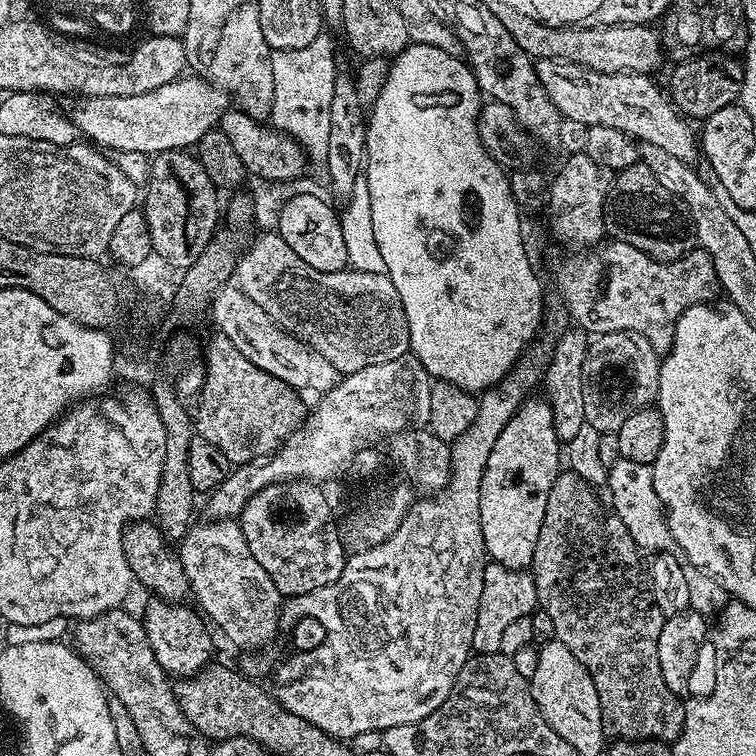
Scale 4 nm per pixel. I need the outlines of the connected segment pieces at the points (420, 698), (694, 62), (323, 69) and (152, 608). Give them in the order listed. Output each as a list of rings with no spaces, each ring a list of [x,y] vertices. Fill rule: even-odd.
[[[517,363],[516,367],[500,379],[499,384],[494,385],[479,397],[476,406],[476,417],[472,425],[458,437],[451,441],[450,451],[452,453],[452,476],[447,484],[438,492],[425,495],[416,505],[409,507],[400,517],[394,534],[390,534],[381,544],[373,544],[365,547],[364,552],[356,552],[347,557],[344,561],[344,569],[338,577],[340,582],[340,616],[328,616],[328,629],[326,636],[328,644],[322,642],[318,650],[309,652],[296,652],[276,672],[276,688],[274,695],[276,701],[290,714],[298,714],[306,722],[318,726],[328,736],[335,736],[341,742],[349,742],[355,735],[363,734],[366,731],[383,733],[394,726],[404,726],[406,723],[421,722],[428,714],[432,714],[442,706],[454,686],[455,678],[462,666],[473,655],[472,639],[474,638],[474,622],[478,618],[478,602],[482,598],[482,574],[486,563],[484,550],[484,539],[482,538],[482,514],[480,513],[480,491],[482,490],[482,474],[486,470],[486,458],[490,458],[490,450],[494,450],[494,442],[498,442],[498,434],[506,430],[506,422],[518,411],[520,405],[529,399],[531,390],[535,384],[539,385],[542,380],[541,373],[536,372],[532,364]]]
[[[705,51],[687,58],[689,60],[682,61],[673,70],[672,77],[669,78],[668,84],[666,83],[672,105],[681,116],[692,122],[703,122],[710,114],[722,110],[722,106],[730,106],[739,101],[744,81],[744,66],[735,55]]]
[[[333,37],[327,40],[319,40],[314,38],[314,42],[310,42],[310,46],[302,46],[298,50],[286,50],[285,52],[272,52],[272,69],[274,70],[274,102],[272,103],[272,114],[270,117],[271,127],[277,128],[279,132],[285,132],[290,130],[292,133],[292,128],[300,128],[300,120],[316,120],[316,128],[324,128],[324,144],[328,147],[329,145],[329,135],[330,135],[330,100],[334,95],[334,82],[338,75],[338,69],[336,69],[336,56],[332,53],[334,48]],[[284,96],[292,96],[292,104],[300,104],[300,112],[292,112],[292,104],[284,104]]]
[[[159,598],[149,601],[148,609],[142,612],[146,638],[150,638],[150,650],[154,650],[154,658],[158,658],[169,677],[191,678],[213,663],[212,636],[208,633],[209,625],[203,615],[194,608],[187,608],[189,605],[184,602]]]

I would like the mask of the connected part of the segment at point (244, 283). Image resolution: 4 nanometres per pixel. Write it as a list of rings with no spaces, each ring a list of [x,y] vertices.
[[[261,231],[258,236],[260,237],[258,237],[249,248],[247,245],[246,251],[241,255],[240,261],[236,264],[234,284],[235,287],[242,289],[246,294],[246,298],[250,298],[256,302],[278,327],[282,330],[286,330],[292,336],[297,336],[301,342],[308,344],[318,354],[322,354],[322,358],[326,358],[326,362],[330,362],[330,366],[334,366],[342,374],[357,372],[358,370],[362,370],[362,366],[374,366],[375,364],[398,360],[409,355],[410,349],[408,346],[408,323],[406,322],[406,314],[402,310],[402,300],[398,298],[398,290],[394,290],[394,282],[390,282],[390,278],[387,274],[384,272],[366,274],[365,272],[354,272],[351,270],[342,272],[319,272],[318,270],[314,270],[314,266],[306,266],[306,262],[302,262],[302,258],[298,258],[298,254],[294,254],[294,250],[290,250],[290,246],[286,246],[286,242],[280,237],[279,231]]]

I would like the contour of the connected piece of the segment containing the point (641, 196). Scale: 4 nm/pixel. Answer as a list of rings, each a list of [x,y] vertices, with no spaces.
[[[642,162],[615,173],[608,190],[608,198],[604,202],[604,230],[612,240],[626,242],[634,246],[634,250],[642,250],[642,254],[665,262],[685,256],[696,244],[696,227],[692,225],[688,207],[677,196],[670,194],[670,190],[666,190],[662,182],[658,182],[654,170],[650,170],[650,166]]]

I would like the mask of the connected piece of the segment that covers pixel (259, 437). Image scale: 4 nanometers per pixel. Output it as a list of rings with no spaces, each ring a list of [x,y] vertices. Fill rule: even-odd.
[[[213,333],[208,344],[205,343],[204,381],[198,393],[198,408],[194,410],[195,433],[214,444],[231,465],[250,464],[272,455],[281,448],[306,419],[306,407],[301,393],[286,382],[274,378],[260,367],[255,366],[233,343],[220,333]]]

